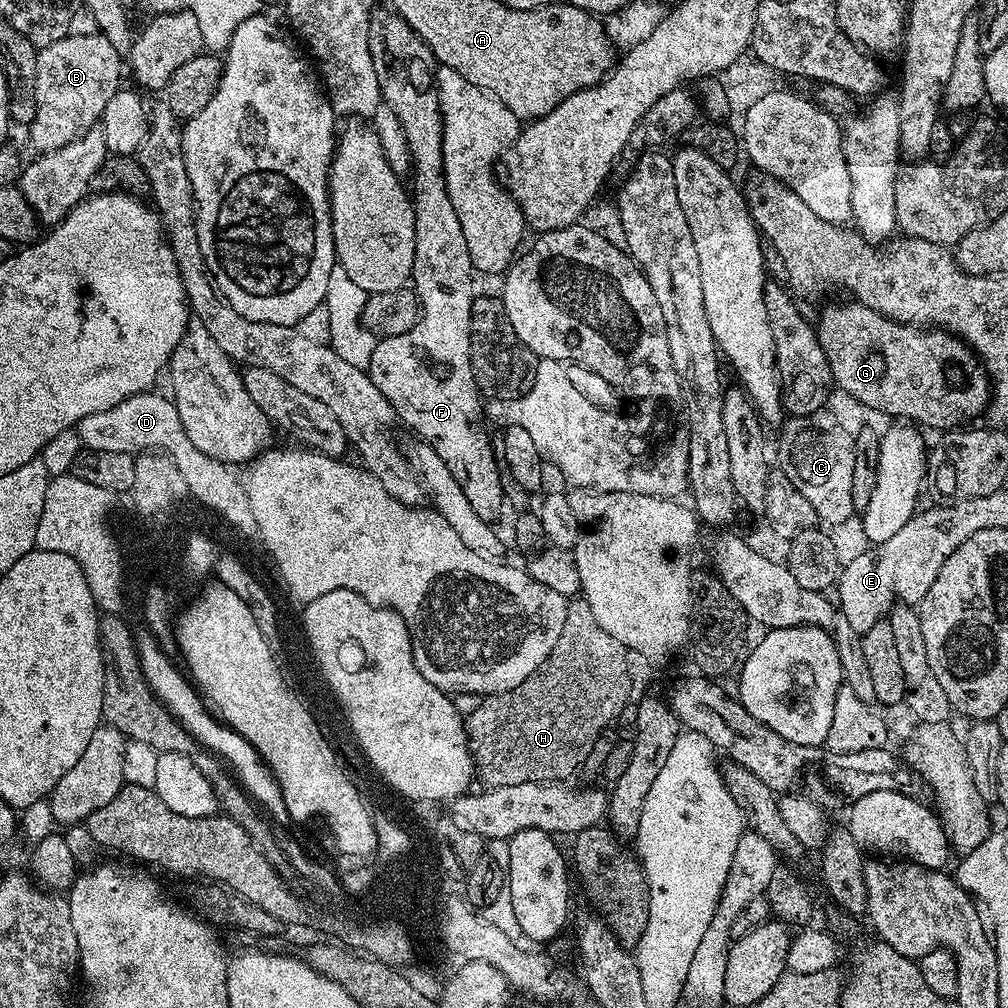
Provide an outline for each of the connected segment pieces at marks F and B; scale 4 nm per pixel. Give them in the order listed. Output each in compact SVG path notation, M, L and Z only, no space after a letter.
M381 6L377 12L375 9L371 13L368 41L370 58L374 58L374 74L378 74L380 95L383 103L392 107L392 112L404 131L404 140L408 143L409 154L412 155L412 168L416 171L412 176L412 188L410 184L416 235L410 280L420 301L420 316L406 333L377 339L366 371L374 386L382 390L402 424L413 428L421 436L419 439L432 447L449 467L454 478L461 484L474 514L478 514L478 518L483 520L496 522L504 508L505 481L502 479L497 449L496 452L492 449L492 440L484 429L484 412L480 409L482 393L476 386L470 366L470 306L474 295L474 269L470 250L466 246L466 234L462 234L462 222L458 222L458 214L454 214L454 206L450 202L450 194L444 181L444 123L440 117L440 99L436 93L438 65L431 50L424 45L422 38L418 38L415 30L398 13L387 7Z
M69 34L37 51L36 63L30 73L32 104L36 109L32 112L32 125L28 128L28 140L37 148L37 153L53 152L66 146L99 121L106 110L106 102L110 102L110 98L114 98L114 94L121 91L120 64L122 68L120 51L110 46L108 39L99 34L93 36Z

